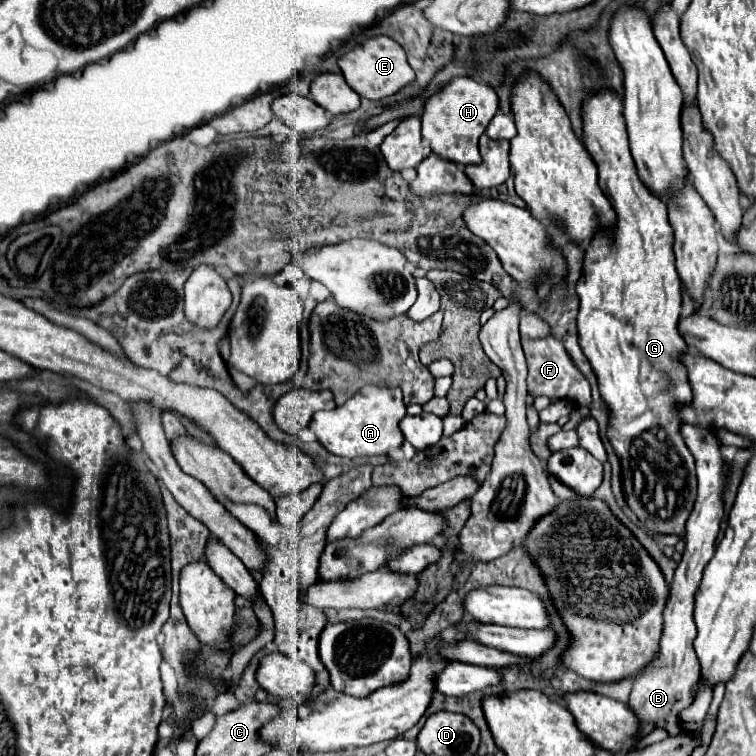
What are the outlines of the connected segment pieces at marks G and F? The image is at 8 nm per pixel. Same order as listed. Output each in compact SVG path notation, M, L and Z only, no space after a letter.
M612 90L586 100L582 108L584 144L598 168L598 184L618 214L618 226L610 234L592 238L584 254L584 270L576 284L580 298L578 336L596 378L602 402L608 408L606 438L612 444L622 466L622 488L628 508L646 530L658 534L686 532L686 520L696 502L696 468L694 456L682 440L678 410L692 402L688 370L680 362L686 354L686 340L678 330L682 308L682 286L674 268L674 232L668 224L668 208L642 186L628 148L626 124L622 118L622 98Z
M552 336L536 338L536 340L524 338L522 348L524 348L524 354L526 354L526 362L528 362L528 392L532 396L542 394L542 396L548 396L548 398L568 400L574 406L588 406L592 402L590 400L590 384L576 370L570 356L566 354L562 342L558 342Z

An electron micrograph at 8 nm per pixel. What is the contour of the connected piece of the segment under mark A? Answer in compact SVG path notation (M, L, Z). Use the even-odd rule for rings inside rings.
M364 386L342 406L312 416L308 428L316 434L318 442L336 456L344 456L344 458L376 456L376 454L388 454L392 448L402 446L404 436L398 428L398 422L404 416L406 416L406 406L402 402L400 388Z

